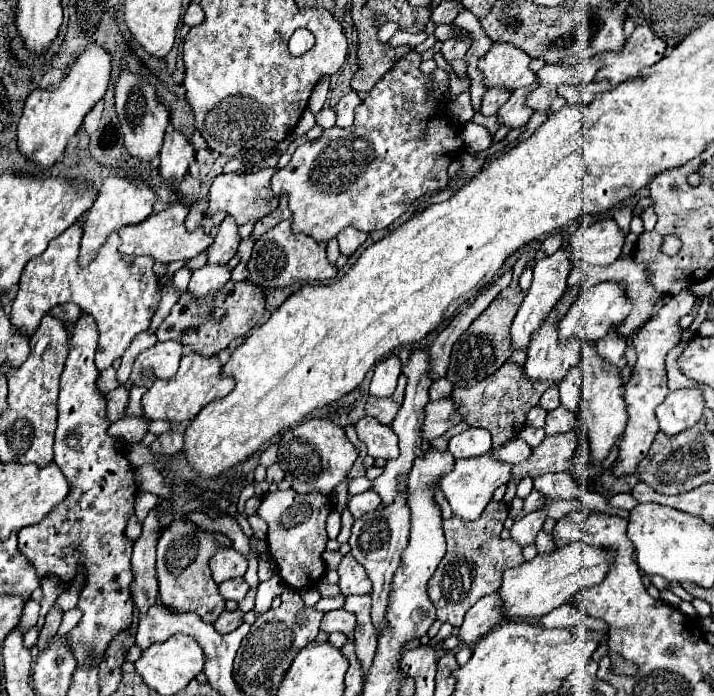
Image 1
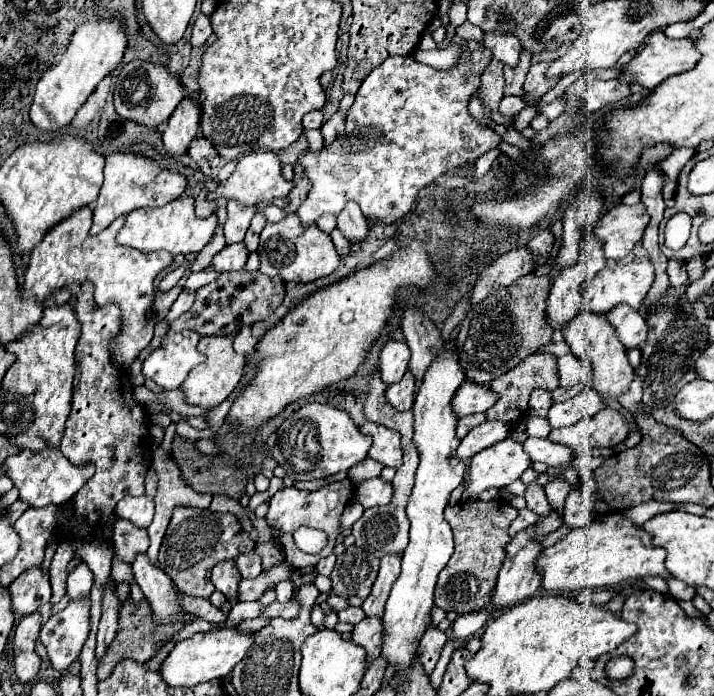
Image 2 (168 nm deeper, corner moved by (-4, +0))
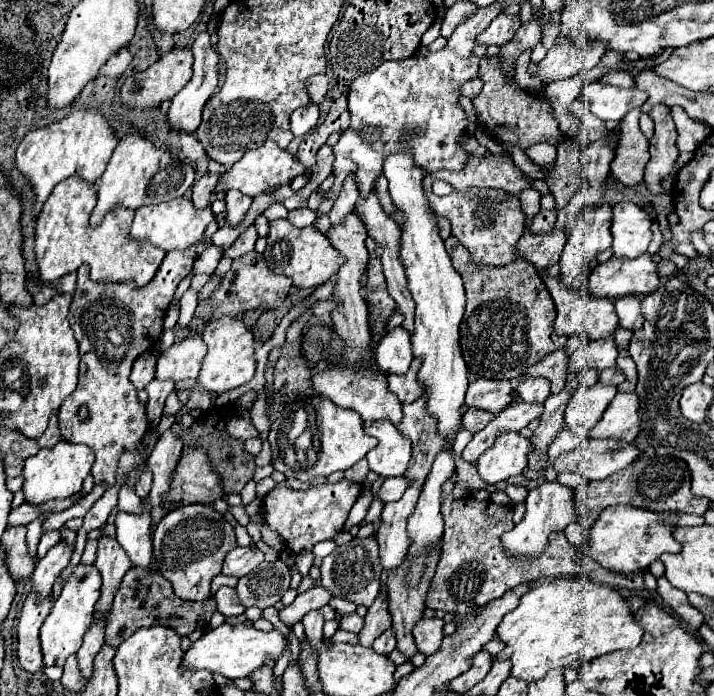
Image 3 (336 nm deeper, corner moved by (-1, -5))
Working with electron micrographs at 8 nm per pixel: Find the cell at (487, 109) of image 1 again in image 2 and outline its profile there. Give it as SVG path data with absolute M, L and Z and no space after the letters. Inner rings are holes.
M525 50L515 70L505 66L505 96L523 96L523 82L529 68L531 68L531 54L527 54Z

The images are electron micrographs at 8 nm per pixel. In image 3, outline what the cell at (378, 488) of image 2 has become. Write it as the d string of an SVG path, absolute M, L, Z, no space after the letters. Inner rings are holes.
M388 477L388 479L384 479L384 483L382 483L380 491L378 491L378 497L382 501L386 501L386 503L396 501L396 499L400 499L404 495L408 485L410 483L408 483L406 477Z

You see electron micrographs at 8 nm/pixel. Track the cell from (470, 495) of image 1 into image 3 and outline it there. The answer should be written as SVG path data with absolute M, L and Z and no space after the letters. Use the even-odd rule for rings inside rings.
M504 431L478 459L478 473L482 481L486 485L496 485L498 481L506 481L508 477L522 473L528 465L530 451L530 439L522 437L518 431Z

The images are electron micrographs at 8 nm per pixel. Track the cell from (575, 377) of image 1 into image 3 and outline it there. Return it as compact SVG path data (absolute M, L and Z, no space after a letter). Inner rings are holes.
M606 337L606 339L594 339L588 341L584 347L580 347L572 357L570 357L570 373L576 369L586 369L586 367L594 367L594 369L608 369L616 365L616 355L618 349L614 345L614 337Z

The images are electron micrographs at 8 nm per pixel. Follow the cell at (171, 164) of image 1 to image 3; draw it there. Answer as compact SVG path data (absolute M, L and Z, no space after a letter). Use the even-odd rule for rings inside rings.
M200 33L194 43L192 43L192 51L194 51L194 65L192 65L192 79L184 85L182 91L178 91L172 99L170 111L168 111L168 121L170 121L170 129L174 131L196 131L200 125L200 115L202 115L202 107L206 105L206 101L214 95L216 85L218 85L218 53L214 51L214 47L210 45L210 35L208 33Z

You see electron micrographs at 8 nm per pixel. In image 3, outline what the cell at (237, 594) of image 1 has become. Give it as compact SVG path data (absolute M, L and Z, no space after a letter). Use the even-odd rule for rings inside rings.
M278 559L274 563L260 563L252 573L240 577L238 581L238 597L244 607L266 609L276 605L282 595L290 587L290 571L288 565Z

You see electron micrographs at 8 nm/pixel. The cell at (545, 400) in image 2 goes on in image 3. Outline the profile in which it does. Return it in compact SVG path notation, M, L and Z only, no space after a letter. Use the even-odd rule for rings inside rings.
M526 377L516 385L516 391L526 403L544 403L550 395L550 383L544 377Z

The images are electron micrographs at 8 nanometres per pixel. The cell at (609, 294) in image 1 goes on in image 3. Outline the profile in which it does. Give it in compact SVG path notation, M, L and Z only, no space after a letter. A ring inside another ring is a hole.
M650 253L636 259L610 257L598 263L590 275L590 291L596 297L616 301L626 295L648 295L660 285L658 267Z

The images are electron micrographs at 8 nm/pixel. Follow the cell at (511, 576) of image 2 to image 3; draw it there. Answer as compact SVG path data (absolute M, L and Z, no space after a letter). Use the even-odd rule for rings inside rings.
M542 481L536 489L532 489L526 497L526 515L524 519L508 533L504 533L502 543L504 549L510 555L522 555L528 559L538 557L546 543L548 543L548 535L556 529L564 529L566 525L576 521L576 511L574 511L574 499L572 499L572 489L558 483L558 481Z

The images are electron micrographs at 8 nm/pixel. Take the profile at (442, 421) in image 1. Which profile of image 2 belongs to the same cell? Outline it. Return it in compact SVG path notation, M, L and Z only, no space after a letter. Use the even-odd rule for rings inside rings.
M463 382L459 390L455 392L451 406L453 406L453 414L457 418L463 418L463 416L471 416L471 414L489 410L493 402L495 402L495 394L491 394L491 390L483 386L475 386L473 382Z

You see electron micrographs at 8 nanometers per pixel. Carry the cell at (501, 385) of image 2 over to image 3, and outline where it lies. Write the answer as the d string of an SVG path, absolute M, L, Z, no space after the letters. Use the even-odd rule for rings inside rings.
M558 349L550 355L546 355L540 363L532 365L524 375L546 377L552 383L552 393L558 393L564 389L564 383L568 377L568 359L570 359L570 355L566 353L566 349Z

